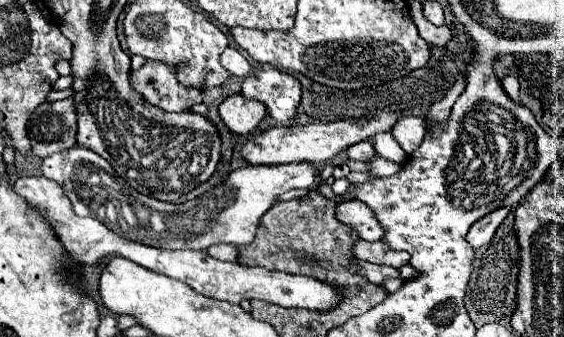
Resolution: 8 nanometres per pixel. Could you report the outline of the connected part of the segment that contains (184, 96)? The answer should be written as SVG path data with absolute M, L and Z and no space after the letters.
M147 60L141 68L131 72L131 84L149 100L149 104L165 112L191 110L203 102L203 90L185 86L177 80L177 66L159 60Z

